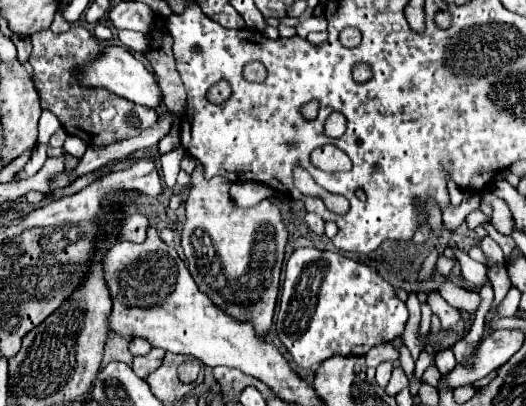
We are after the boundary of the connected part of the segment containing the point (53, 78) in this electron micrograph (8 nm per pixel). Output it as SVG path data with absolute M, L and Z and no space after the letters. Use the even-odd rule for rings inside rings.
M72 24L72 30L62 34L40 30L30 36L30 42L34 48L28 62L32 64L32 80L34 88L38 90L40 104L60 120L62 128L70 136L78 134L78 138L88 146L108 146L118 140L134 138L156 122L156 110L128 102L104 88L80 86L74 72L96 60L104 48L104 44L100 44L100 40L94 38L90 30L82 28L80 24Z

